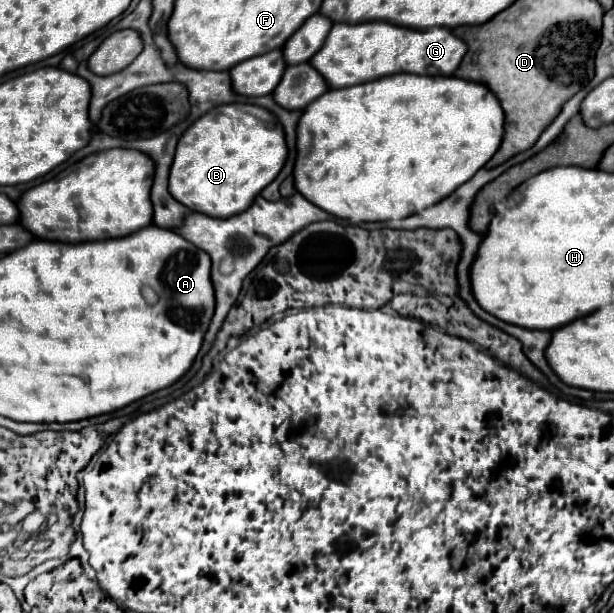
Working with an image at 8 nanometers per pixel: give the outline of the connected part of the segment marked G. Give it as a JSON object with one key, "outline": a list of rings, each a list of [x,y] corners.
{"outline":[[[385,21],[369,23],[335,23],[323,43],[323,47],[309,59],[311,67],[327,79],[331,89],[351,87],[377,77],[393,75],[397,71],[411,71],[417,75],[453,75],[459,67],[467,45],[457,39],[447,27],[435,29],[407,29]]]}

